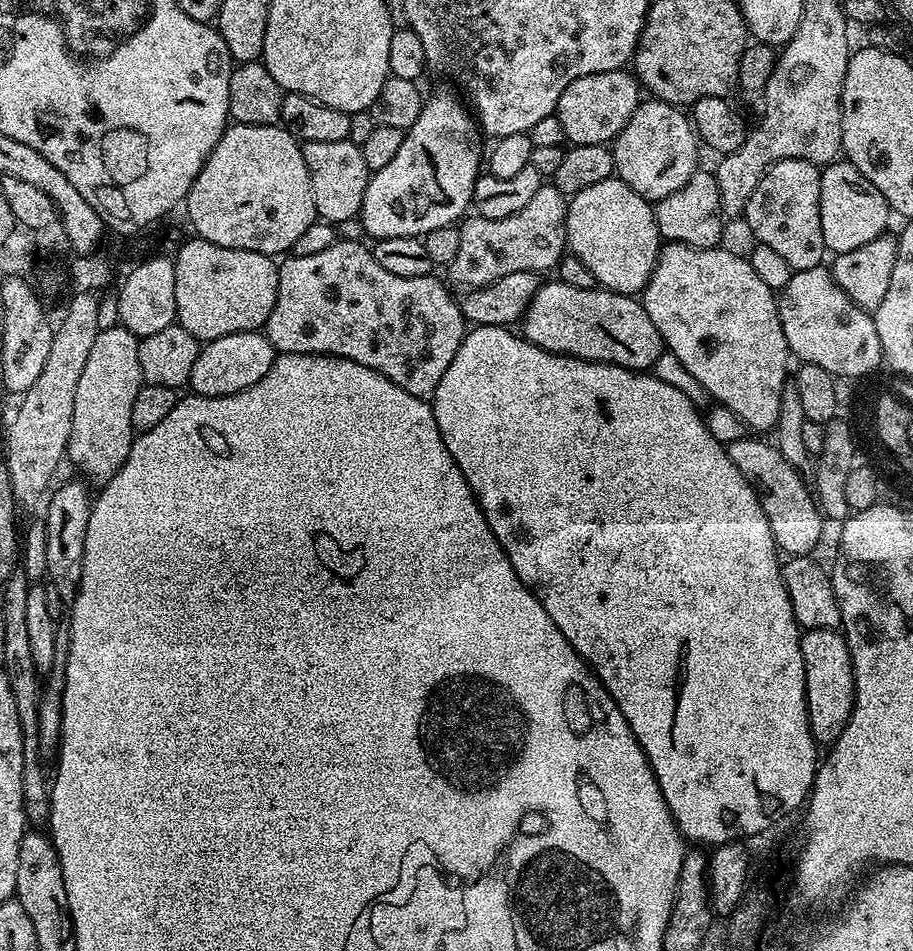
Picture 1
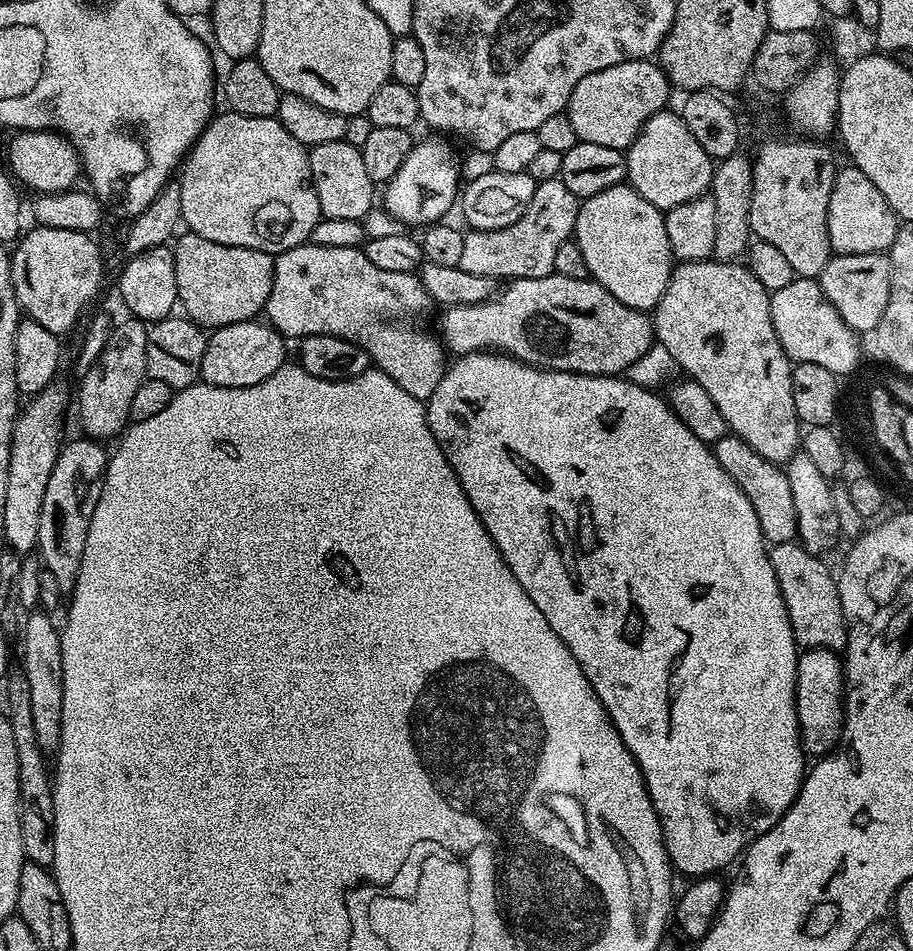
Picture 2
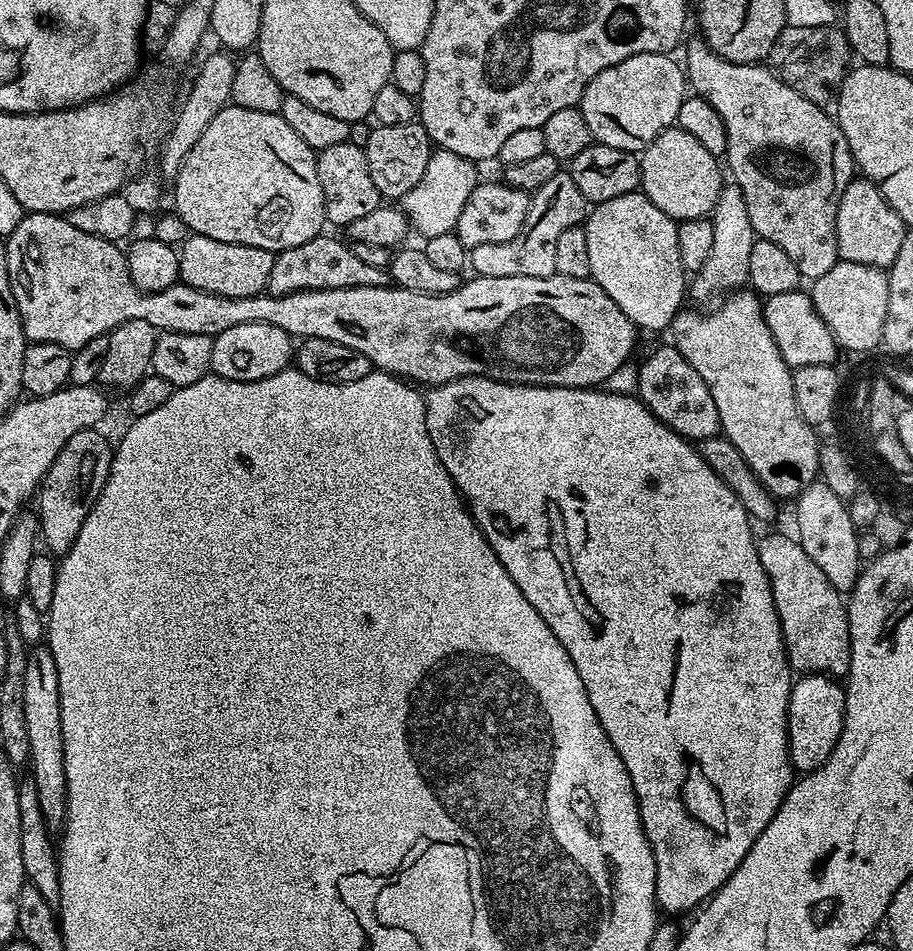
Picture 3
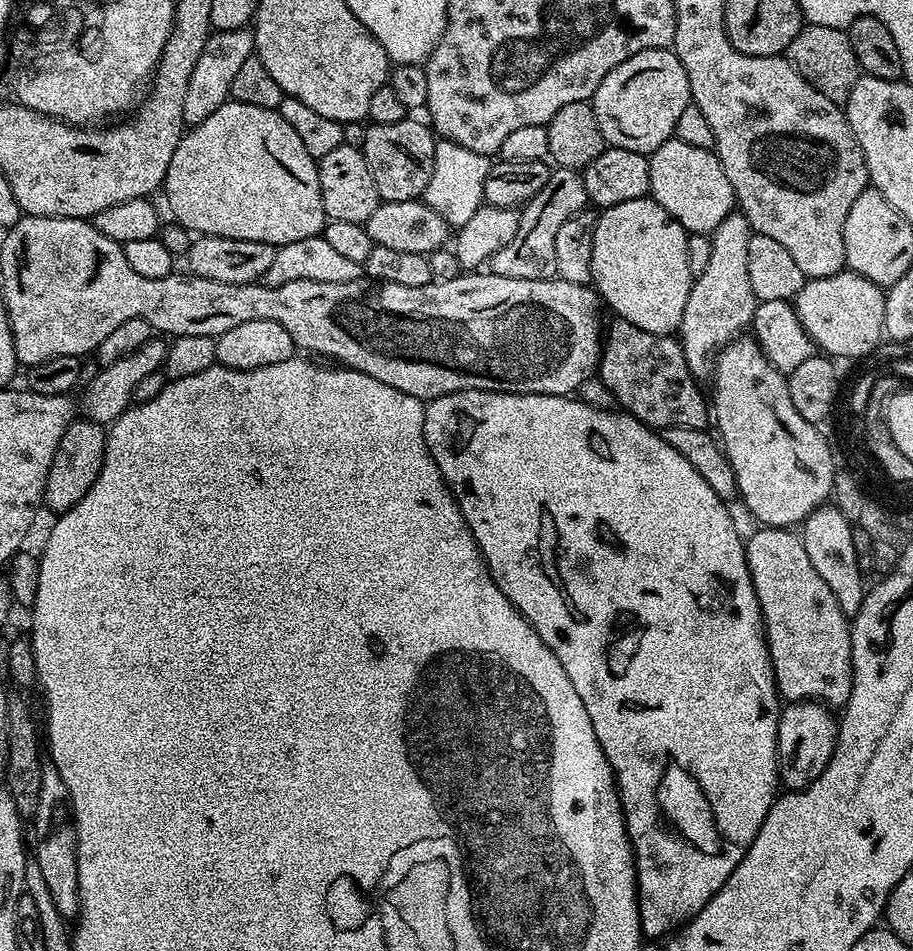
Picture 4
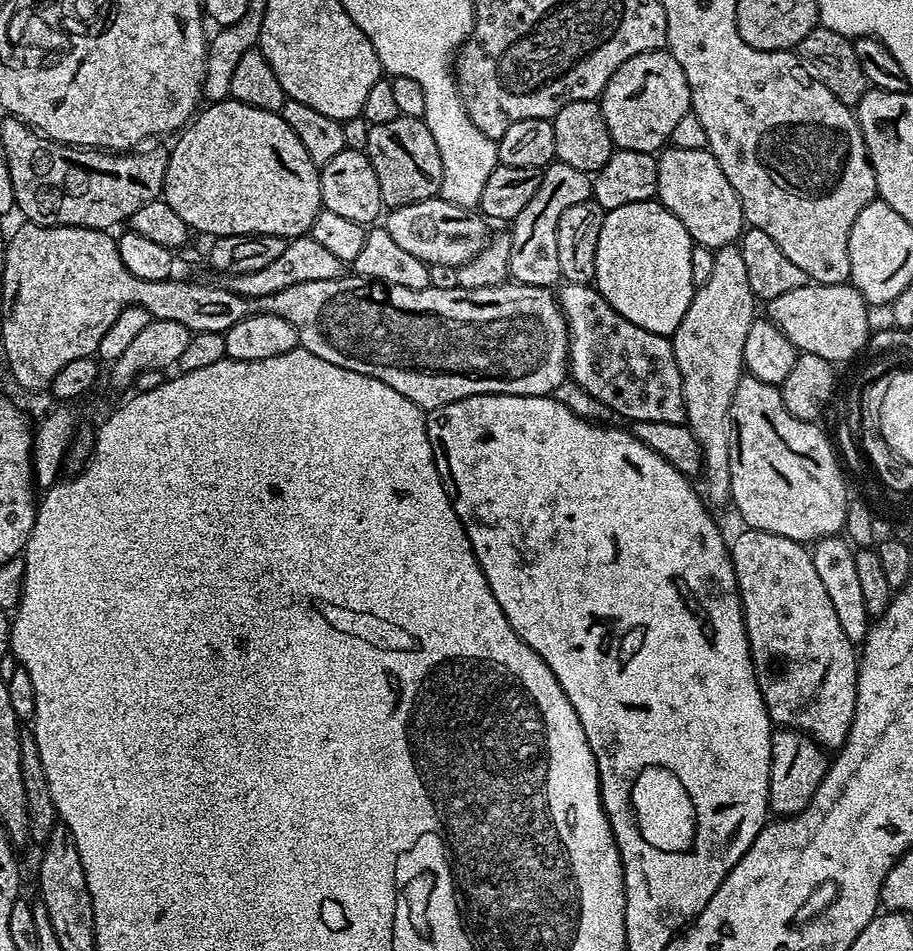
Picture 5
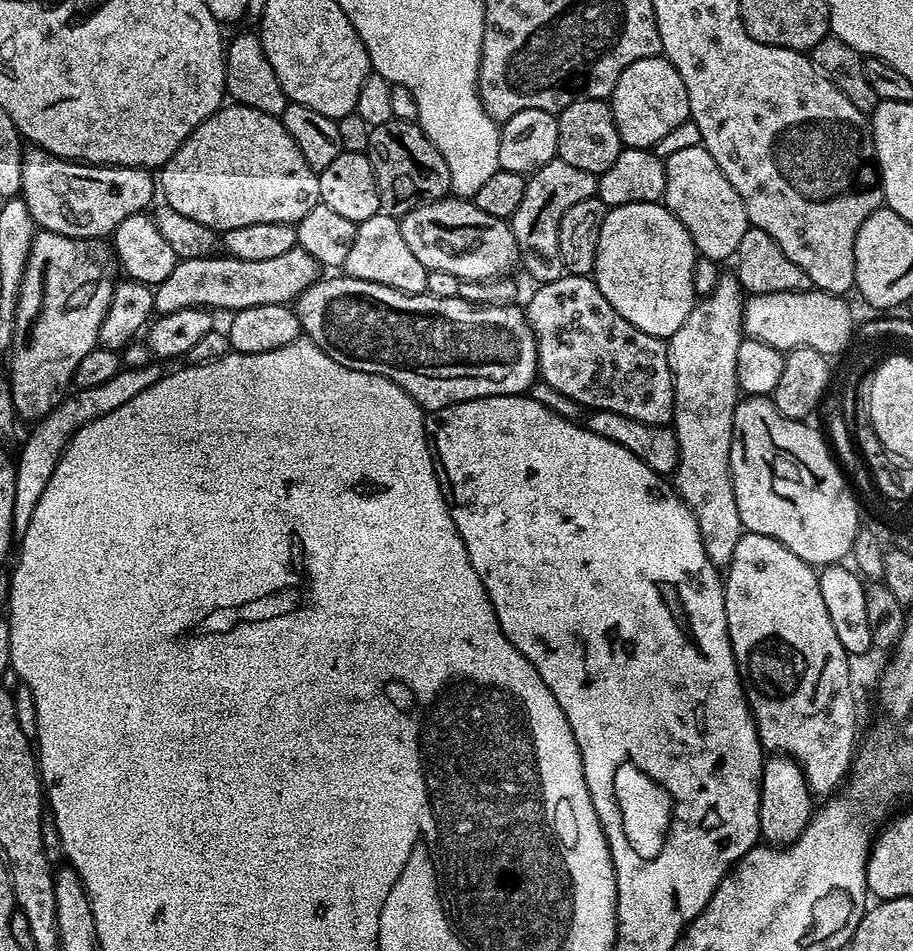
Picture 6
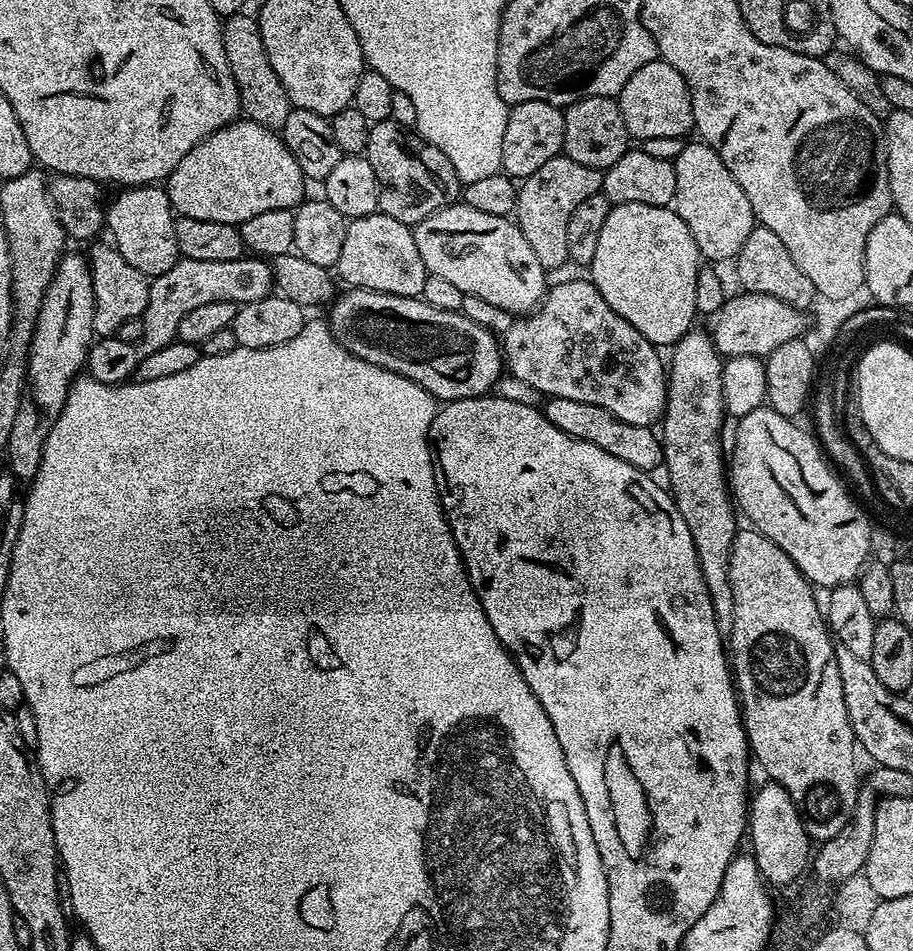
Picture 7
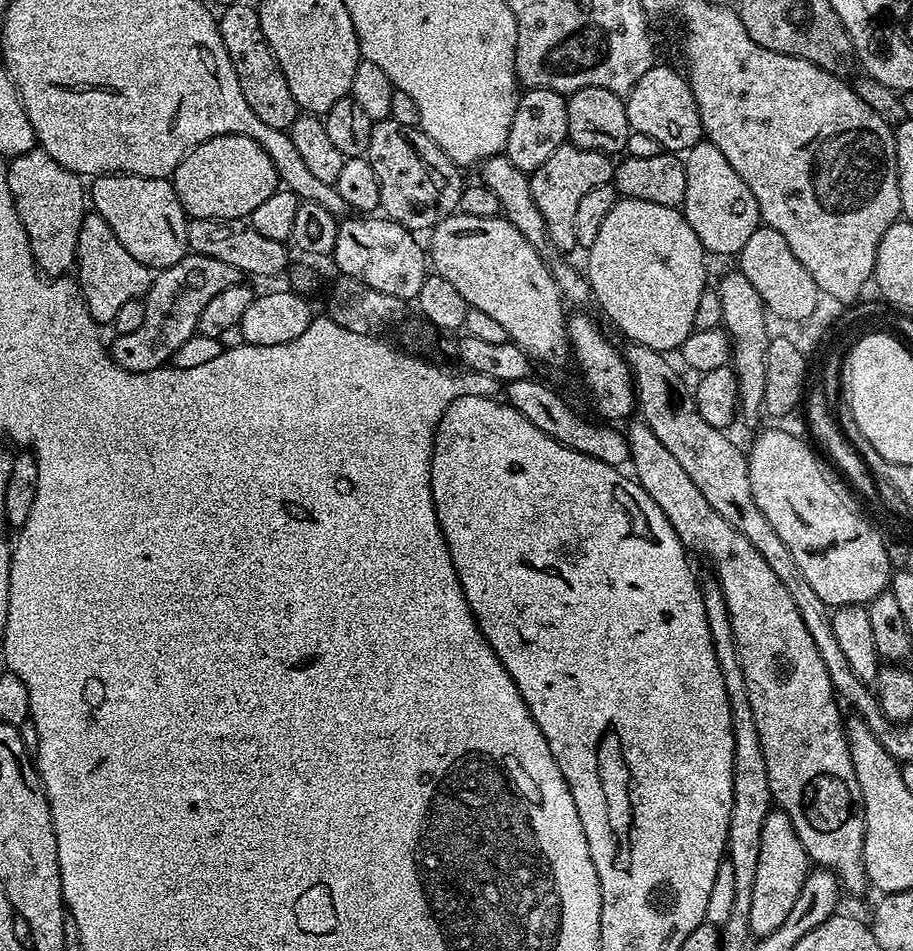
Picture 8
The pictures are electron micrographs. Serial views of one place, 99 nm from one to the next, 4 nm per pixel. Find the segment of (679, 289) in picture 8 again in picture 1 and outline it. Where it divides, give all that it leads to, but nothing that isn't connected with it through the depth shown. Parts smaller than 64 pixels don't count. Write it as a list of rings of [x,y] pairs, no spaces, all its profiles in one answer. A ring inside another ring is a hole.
[[[619,178],[603,180],[597,182],[595,186],[586,186],[586,190],[582,190],[578,195],[571,197],[568,200],[568,213],[566,214],[566,234],[568,235],[567,247],[570,249],[571,255],[578,257],[588,267],[590,274],[594,274],[597,285],[603,286],[610,292],[621,292],[624,296],[635,297],[637,294],[643,293],[645,286],[648,285],[648,279],[652,276],[656,259],[660,257],[662,237],[656,225],[656,213],[653,205],[649,201],[643,200],[634,190],[630,190],[630,186],[626,186],[626,182],[622,182]]]

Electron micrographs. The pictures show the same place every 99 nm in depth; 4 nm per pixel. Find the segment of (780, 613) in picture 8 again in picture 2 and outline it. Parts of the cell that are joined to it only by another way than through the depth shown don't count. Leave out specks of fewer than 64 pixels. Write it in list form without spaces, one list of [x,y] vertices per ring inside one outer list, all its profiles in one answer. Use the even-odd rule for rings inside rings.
[[[796,540],[771,545],[768,557],[770,566],[774,566],[774,578],[778,578],[778,590],[782,590],[782,602],[786,602],[786,614],[797,645],[801,649],[847,649],[848,627],[842,614],[840,586],[833,569],[831,572],[817,553],[808,552]]]

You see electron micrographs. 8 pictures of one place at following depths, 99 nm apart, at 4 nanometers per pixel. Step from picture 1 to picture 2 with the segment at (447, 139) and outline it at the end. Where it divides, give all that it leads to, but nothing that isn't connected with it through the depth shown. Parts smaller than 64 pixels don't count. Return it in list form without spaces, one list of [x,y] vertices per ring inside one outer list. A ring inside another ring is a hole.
[[[436,138],[440,140],[424,140],[413,143],[410,154],[406,158],[406,162],[402,162],[402,166],[398,170],[398,174],[394,174],[394,178],[389,180],[382,188],[382,200],[384,196],[384,209],[387,215],[392,216],[401,225],[404,224],[420,224],[419,226],[427,226],[445,219],[444,216],[458,200],[458,193],[462,188],[462,179],[460,180],[460,172],[456,169],[456,156],[452,153],[452,148],[447,144],[447,139]]]

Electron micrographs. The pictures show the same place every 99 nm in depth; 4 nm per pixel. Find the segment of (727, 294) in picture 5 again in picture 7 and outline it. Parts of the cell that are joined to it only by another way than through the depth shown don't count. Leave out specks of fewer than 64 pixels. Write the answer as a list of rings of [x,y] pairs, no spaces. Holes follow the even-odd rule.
[[[690,330],[681,340],[677,340],[674,347],[671,349],[672,360],[670,356],[670,363],[666,368],[666,375],[668,378],[668,404],[664,408],[664,415],[662,417],[662,443],[664,445],[664,463],[663,467],[668,468],[668,480],[670,485],[670,495],[675,500],[678,510],[682,514],[682,518],[686,522],[686,526],[690,530],[690,538],[694,542],[694,550],[698,558],[698,566],[702,570],[702,578],[706,578],[706,590],[710,590],[710,603],[714,606],[714,618],[718,622],[718,630],[720,635],[728,638],[732,635],[732,627],[734,626],[734,586],[730,586],[730,554],[734,546],[734,538],[738,531],[736,525],[736,516],[738,520],[738,512],[734,507],[734,497],[730,491],[730,480],[726,475],[726,452],[720,449],[720,431],[724,428],[724,420],[726,421],[726,413],[724,410],[724,399],[722,398],[722,370],[724,369],[724,360],[721,357],[720,351],[716,349],[716,344],[712,341],[711,335],[707,331],[696,332],[697,330]]]

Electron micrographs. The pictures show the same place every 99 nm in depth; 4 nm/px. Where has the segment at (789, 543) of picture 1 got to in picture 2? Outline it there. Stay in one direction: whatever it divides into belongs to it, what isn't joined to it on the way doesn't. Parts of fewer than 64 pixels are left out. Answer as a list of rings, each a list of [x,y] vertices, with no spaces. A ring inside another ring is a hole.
[[[729,434],[718,438],[714,451],[722,470],[726,470],[726,474],[738,482],[742,494],[750,498],[750,506],[754,506],[754,514],[758,514],[758,526],[765,541],[773,545],[796,540],[798,518],[794,514],[794,498],[787,471],[781,465],[762,458],[762,454],[758,454],[758,450],[751,448],[741,436]]]

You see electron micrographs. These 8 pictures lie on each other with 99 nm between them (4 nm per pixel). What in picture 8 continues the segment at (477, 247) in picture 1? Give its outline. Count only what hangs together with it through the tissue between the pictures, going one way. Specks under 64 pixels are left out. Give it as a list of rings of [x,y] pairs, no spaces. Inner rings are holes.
[[[565,142],[538,166],[538,170],[530,173],[530,194],[534,194],[534,206],[542,210],[542,218],[546,218],[548,244],[560,252],[577,251],[574,238],[574,218],[578,211],[578,202],[589,190],[599,184],[612,184],[614,180],[614,160],[609,153],[598,150],[582,150],[578,146]]]

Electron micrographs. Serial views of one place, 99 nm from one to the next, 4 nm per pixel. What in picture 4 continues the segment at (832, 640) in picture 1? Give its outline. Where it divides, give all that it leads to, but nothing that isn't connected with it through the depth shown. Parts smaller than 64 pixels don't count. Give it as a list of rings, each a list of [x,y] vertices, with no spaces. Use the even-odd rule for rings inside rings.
[[[814,700],[788,702],[781,707],[776,739],[776,769],[780,771],[780,784],[788,790],[810,786],[826,770],[836,749],[838,720],[825,705]]]

